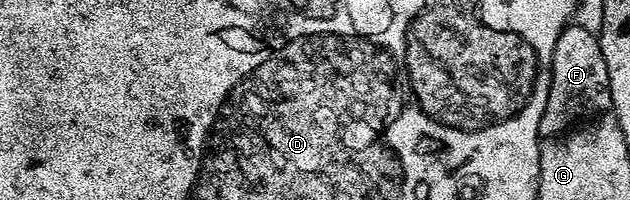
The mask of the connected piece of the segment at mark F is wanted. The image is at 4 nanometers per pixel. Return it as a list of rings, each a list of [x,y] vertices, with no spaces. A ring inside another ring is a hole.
[[[584,25],[563,27],[556,37],[556,45],[552,51],[551,84],[539,126],[540,136],[550,137],[592,113],[606,112],[610,102],[609,73],[605,65],[603,50],[599,44],[598,34],[592,28]],[[582,115],[587,116],[582,117]],[[574,119],[579,120],[574,121]],[[566,123],[571,124],[566,125]]]

